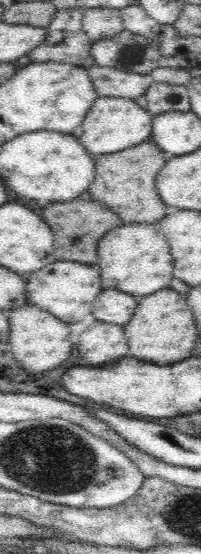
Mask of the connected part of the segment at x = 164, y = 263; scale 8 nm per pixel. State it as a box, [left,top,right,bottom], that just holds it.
[98,224,170,298]

